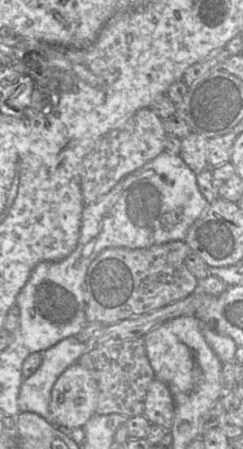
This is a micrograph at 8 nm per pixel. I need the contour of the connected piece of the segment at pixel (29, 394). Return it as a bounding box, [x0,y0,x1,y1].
[18,336,92,429]

